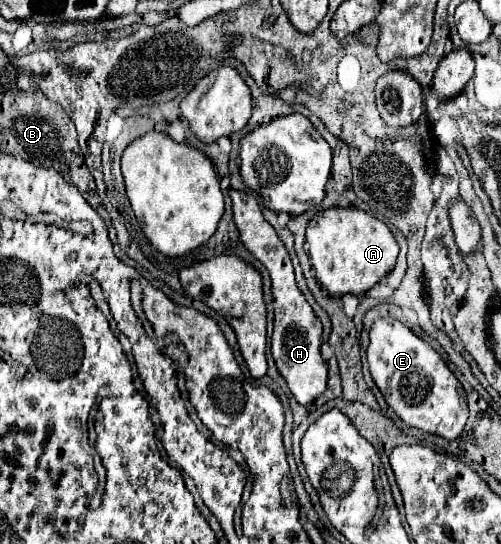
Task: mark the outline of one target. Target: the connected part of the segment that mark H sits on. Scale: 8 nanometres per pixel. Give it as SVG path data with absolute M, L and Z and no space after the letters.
M230 189L232 209L234 209L234 223L238 227L240 239L244 247L268 269L272 279L272 305L274 305L274 333L272 333L272 357L280 375L284 377L290 393L300 405L312 405L324 391L326 391L326 375L328 365L320 357L322 345L322 323L314 315L312 307L300 293L290 257L284 249L284 243L276 235L274 227L262 217L260 205L254 195Z

